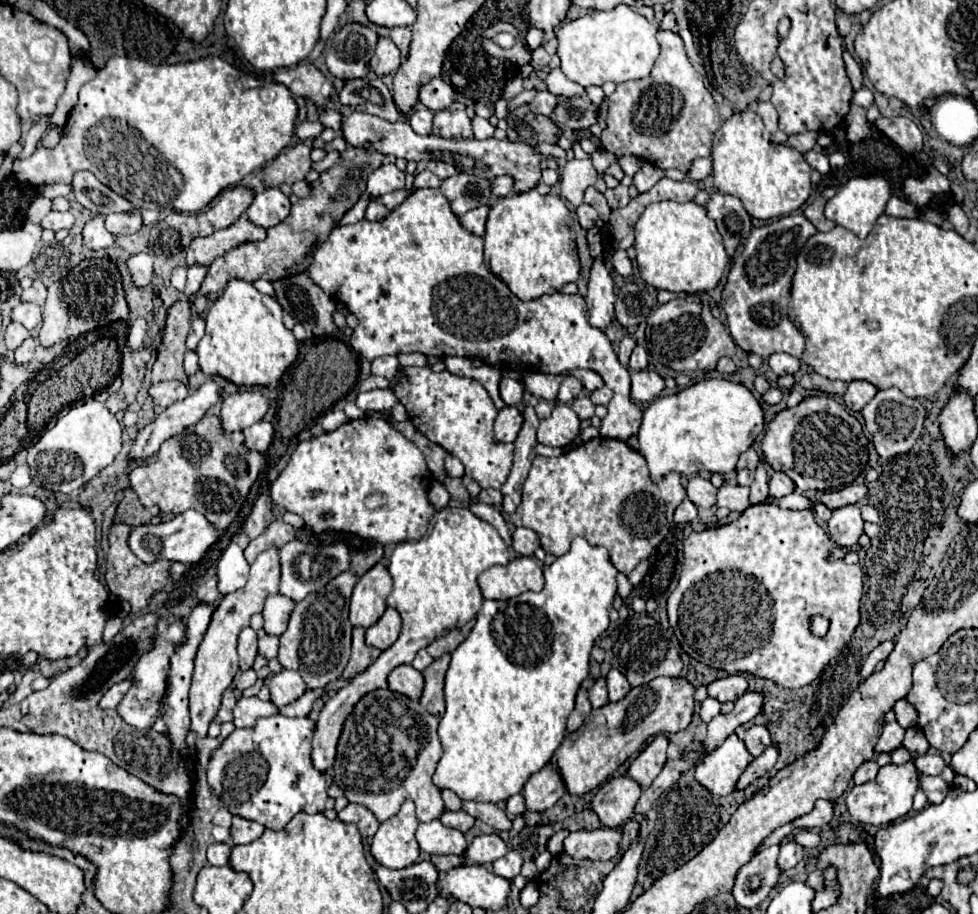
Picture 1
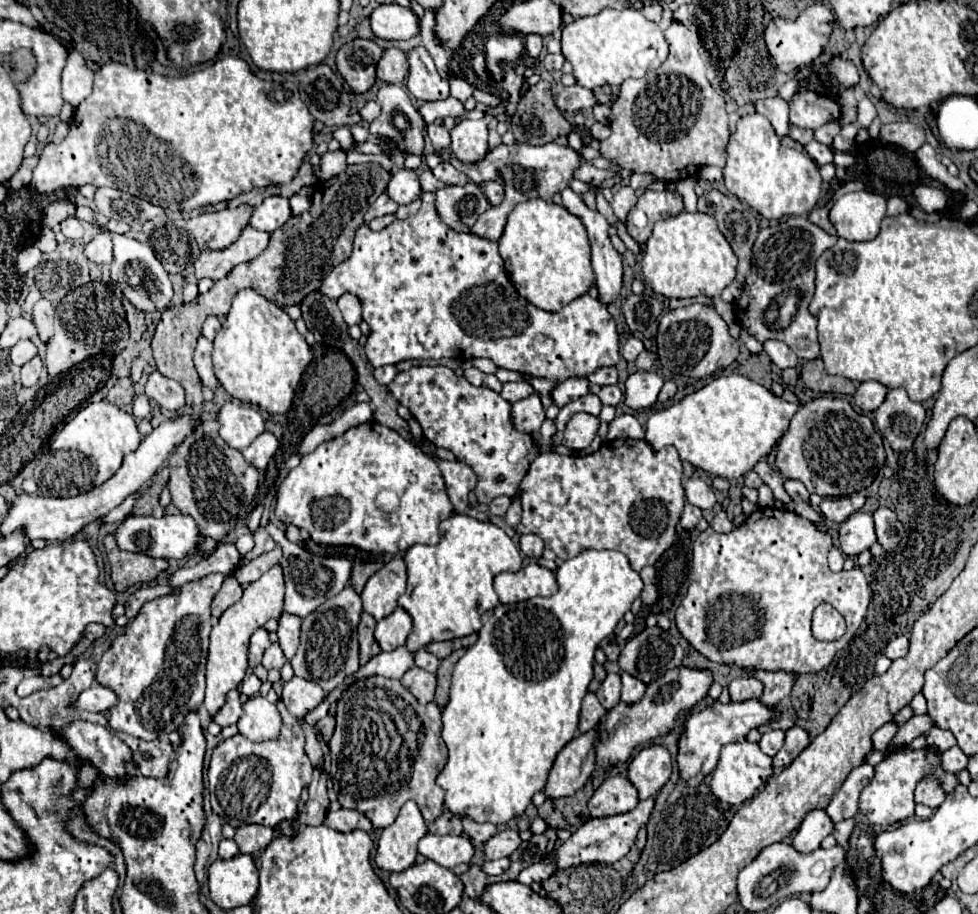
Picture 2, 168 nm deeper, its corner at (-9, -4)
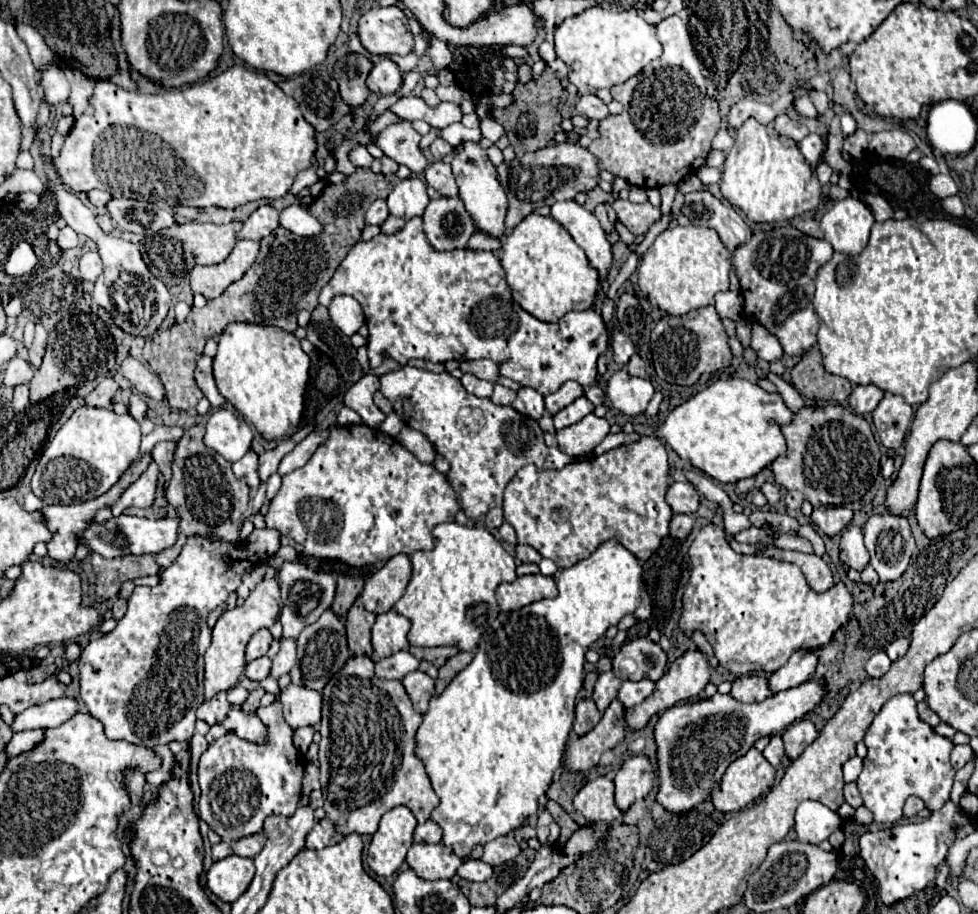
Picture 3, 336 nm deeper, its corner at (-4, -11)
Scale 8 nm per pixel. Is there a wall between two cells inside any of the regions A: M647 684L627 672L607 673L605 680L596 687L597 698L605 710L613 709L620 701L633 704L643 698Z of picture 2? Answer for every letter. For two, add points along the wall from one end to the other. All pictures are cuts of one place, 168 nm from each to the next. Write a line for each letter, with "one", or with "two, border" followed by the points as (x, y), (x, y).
A: two, border (620, 673), (621, 687), (620, 700)

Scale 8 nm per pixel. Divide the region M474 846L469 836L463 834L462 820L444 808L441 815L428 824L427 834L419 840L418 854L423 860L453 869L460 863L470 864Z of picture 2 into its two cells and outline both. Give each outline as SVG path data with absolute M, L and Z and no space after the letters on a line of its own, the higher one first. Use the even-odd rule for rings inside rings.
M444 808L444 811L433 821L428 824L428 833L432 835L462 835L462 820L455 817L451 811Z
M428 833L419 840L418 854L423 860L435 861L437 865L453 869L460 863L470 864L474 856L474 844L468 835L432 835Z

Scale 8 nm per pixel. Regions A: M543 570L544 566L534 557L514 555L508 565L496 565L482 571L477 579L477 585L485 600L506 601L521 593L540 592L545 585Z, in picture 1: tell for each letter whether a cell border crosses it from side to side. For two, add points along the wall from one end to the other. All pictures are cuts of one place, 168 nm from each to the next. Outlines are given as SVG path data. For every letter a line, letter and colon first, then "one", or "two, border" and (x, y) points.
A: one

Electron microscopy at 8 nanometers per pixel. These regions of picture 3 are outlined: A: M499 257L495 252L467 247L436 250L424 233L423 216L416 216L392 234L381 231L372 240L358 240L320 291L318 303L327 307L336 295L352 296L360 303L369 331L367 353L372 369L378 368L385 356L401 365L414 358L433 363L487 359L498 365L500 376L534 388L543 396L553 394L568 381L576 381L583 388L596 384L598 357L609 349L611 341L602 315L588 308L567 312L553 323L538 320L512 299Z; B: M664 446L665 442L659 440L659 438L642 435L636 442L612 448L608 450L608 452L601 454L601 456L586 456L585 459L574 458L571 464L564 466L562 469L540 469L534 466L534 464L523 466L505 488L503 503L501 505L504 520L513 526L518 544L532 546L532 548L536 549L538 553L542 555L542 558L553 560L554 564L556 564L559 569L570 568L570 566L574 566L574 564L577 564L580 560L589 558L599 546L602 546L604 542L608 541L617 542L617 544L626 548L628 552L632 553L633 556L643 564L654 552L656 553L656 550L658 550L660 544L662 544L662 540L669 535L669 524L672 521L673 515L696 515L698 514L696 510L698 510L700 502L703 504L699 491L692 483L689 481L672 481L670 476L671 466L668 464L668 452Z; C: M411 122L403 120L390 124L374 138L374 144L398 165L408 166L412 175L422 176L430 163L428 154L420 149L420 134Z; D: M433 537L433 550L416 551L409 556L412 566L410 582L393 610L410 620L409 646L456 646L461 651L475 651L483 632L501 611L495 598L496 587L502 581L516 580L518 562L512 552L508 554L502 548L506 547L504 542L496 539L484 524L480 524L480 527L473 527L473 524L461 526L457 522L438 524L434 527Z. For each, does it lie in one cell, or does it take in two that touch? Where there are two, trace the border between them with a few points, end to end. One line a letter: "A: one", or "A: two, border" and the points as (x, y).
A: one
B: two, border (672, 481), (665, 492), (665, 499), (674, 513)
C: one
D: one

